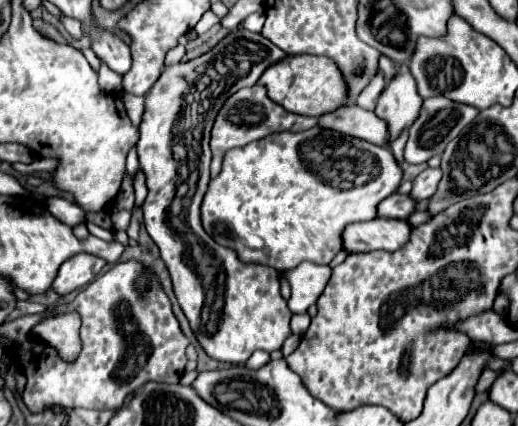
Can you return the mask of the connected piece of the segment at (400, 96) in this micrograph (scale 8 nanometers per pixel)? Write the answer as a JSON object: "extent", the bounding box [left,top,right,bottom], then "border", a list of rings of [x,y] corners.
{"extent":[375,68,423,144],"border":[[[399,68],[399,74],[385,86],[377,100],[375,114],[387,124],[387,144],[415,122],[419,116],[423,98],[417,92],[417,84],[409,74],[409,68]]]}

